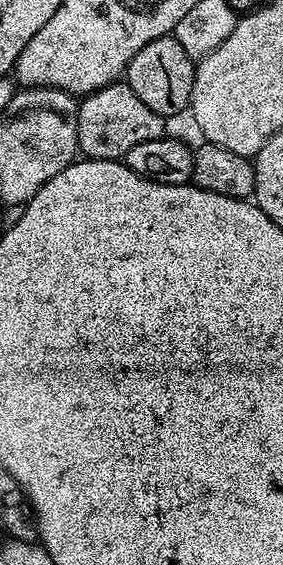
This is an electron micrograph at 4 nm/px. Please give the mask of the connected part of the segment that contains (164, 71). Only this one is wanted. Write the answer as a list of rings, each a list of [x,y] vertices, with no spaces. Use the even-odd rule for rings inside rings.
[[[174,35],[162,36],[137,50],[125,73],[125,83],[157,115],[170,118],[178,112],[186,113],[191,106],[196,61],[175,40]]]

